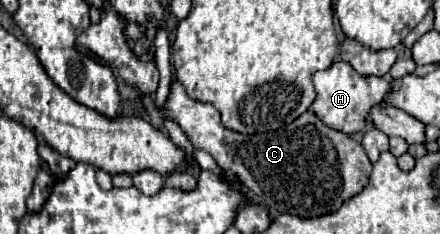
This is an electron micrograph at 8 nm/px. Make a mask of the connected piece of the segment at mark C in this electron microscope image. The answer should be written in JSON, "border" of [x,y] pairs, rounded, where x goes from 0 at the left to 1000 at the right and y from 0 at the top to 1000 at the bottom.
{"border":[[[398,342],[384,368],[370,470],[375,504],[411,538],[443,641],[475,650],[498,718],[530,735],[580,846],[611,880],[620,923],[652,906],[684,932],[711,932],[761,906],[839,778],[843,692],[820,607],[739,538],[707,462],[630,564],[557,581],[507,547],[502,487],[480,444],[434,427],[416,359]]]}

